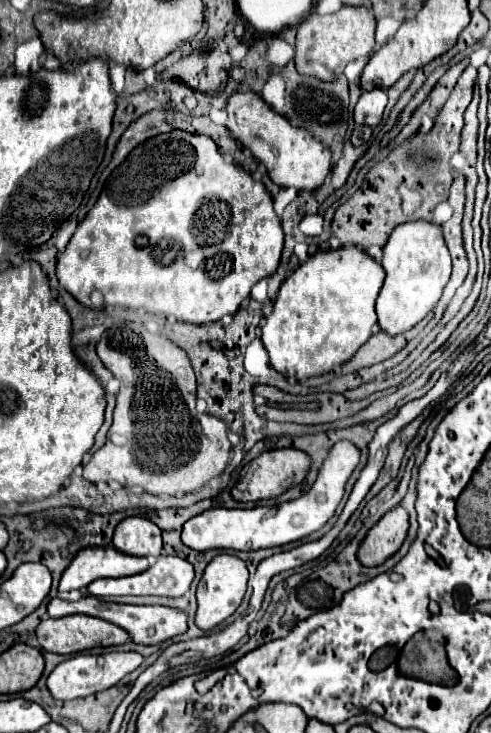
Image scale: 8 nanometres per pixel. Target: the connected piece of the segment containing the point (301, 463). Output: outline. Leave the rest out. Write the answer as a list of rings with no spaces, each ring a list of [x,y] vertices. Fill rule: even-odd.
[[[296,448],[266,450],[240,470],[240,482],[246,482],[246,486],[232,488],[230,494],[238,502],[256,502],[256,500],[266,500],[266,498],[276,498],[282,492],[286,492],[288,488],[304,482],[308,468],[310,468],[310,458]]]

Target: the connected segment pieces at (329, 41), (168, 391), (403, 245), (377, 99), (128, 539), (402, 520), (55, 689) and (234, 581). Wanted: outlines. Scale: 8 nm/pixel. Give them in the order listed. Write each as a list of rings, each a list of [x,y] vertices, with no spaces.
[[[342,6],[334,14],[320,16],[312,12],[300,26],[296,34],[296,70],[306,76],[316,76],[320,80],[334,80],[344,72],[344,66],[362,56],[370,56],[374,50],[374,30],[376,18],[364,6]]]
[[[126,324],[110,326],[100,342],[96,344],[96,352],[104,366],[122,382],[114,424],[108,430],[106,444],[94,452],[92,460],[84,466],[84,478],[92,484],[106,480],[116,480],[122,486],[140,486],[148,494],[178,494],[198,490],[202,484],[210,482],[214,476],[222,474],[230,458],[230,440],[228,426],[220,418],[210,414],[196,414],[196,376],[190,366],[190,360],[182,348],[160,334],[150,334],[146,330],[134,332]]]
[[[426,220],[396,226],[384,246],[382,266],[386,270],[386,280],[376,300],[376,314],[380,328],[390,336],[396,336],[410,330],[436,306],[450,278],[452,264],[442,228]]]
[[[366,90],[362,92],[354,108],[354,122],[376,126],[382,120],[384,108],[386,108],[386,90]]]
[[[132,516],[116,526],[112,544],[130,556],[160,556],[162,532],[148,518]]]
[[[402,506],[386,512],[366,534],[358,548],[358,560],[364,566],[378,566],[390,558],[404,542],[408,530],[408,512]]]
[[[108,652],[108,654],[76,654],[62,664],[58,664],[52,674],[48,676],[48,690],[52,692],[54,698],[58,700],[74,700],[74,698],[84,698],[102,690],[112,688],[118,684],[126,674],[134,672],[142,664],[142,654],[138,652]]]
[[[218,554],[212,558],[212,562],[206,566],[204,576],[198,584],[196,596],[198,596],[198,612],[196,612],[196,624],[202,630],[212,630],[220,622],[224,622],[228,616],[234,614],[234,610],[240,606],[248,582],[248,568],[242,558],[232,554]]]

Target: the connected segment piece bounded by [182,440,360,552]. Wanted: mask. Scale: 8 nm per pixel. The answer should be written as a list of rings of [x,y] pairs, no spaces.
[[[336,442],[334,450],[322,462],[316,482],[312,488],[298,496],[296,500],[278,504],[278,506],[256,506],[256,508],[210,508],[196,518],[190,518],[182,530],[182,542],[192,550],[204,552],[210,548],[228,548],[228,550],[260,550],[272,546],[284,546],[296,542],[316,530],[320,530],[336,512],[342,496],[344,484],[350,478],[352,470],[360,460],[360,450],[352,442]]]

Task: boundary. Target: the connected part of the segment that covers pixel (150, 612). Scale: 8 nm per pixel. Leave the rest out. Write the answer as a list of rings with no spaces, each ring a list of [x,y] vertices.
[[[84,596],[76,602],[66,602],[60,598],[50,600],[48,604],[48,616],[50,618],[64,618],[70,614],[86,614],[86,616],[96,616],[102,620],[108,620],[116,626],[122,626],[132,642],[136,644],[160,644],[164,640],[170,640],[178,634],[184,634],[188,630],[188,616],[182,610],[168,608],[168,606],[130,606],[130,604],[112,604],[112,602],[102,602],[94,596]]]

